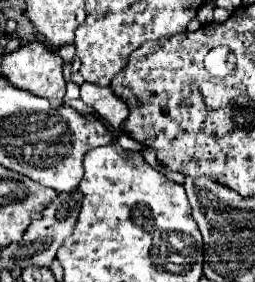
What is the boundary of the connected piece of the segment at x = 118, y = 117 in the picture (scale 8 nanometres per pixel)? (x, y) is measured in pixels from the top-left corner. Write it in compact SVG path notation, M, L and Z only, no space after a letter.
M82 84L80 88L80 100L88 106L92 106L106 122L110 122L116 130L120 130L120 124L128 118L128 106L124 100L114 96L110 88Z

